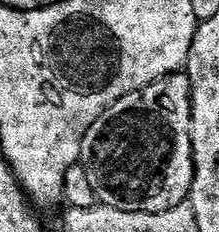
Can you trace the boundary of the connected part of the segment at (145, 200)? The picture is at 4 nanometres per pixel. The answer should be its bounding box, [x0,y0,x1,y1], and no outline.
[79,72,193,213]

